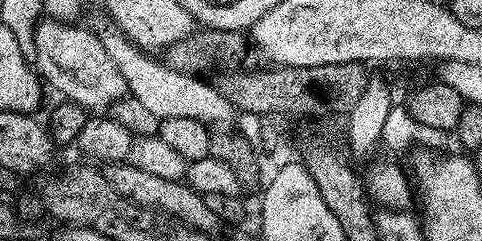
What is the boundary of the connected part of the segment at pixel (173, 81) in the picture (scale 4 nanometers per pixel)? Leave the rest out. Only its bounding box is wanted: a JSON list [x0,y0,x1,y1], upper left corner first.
[98,23,237,127]

